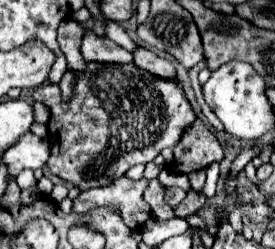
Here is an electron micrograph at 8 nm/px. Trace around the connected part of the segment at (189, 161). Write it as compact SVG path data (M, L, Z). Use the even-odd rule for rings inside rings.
M196 120L186 144L178 142L174 148L162 150L162 156L170 172L190 174L210 166L212 162L222 162L222 146L216 136L200 120Z

